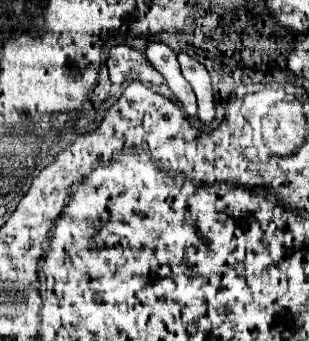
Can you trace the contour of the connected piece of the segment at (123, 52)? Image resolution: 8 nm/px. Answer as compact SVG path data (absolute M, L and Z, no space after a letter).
M125 44L111 48L111 54L107 58L107 68L113 84L123 84L125 80L141 80L153 86L163 84L163 76L155 72L149 60L139 50L129 48Z

